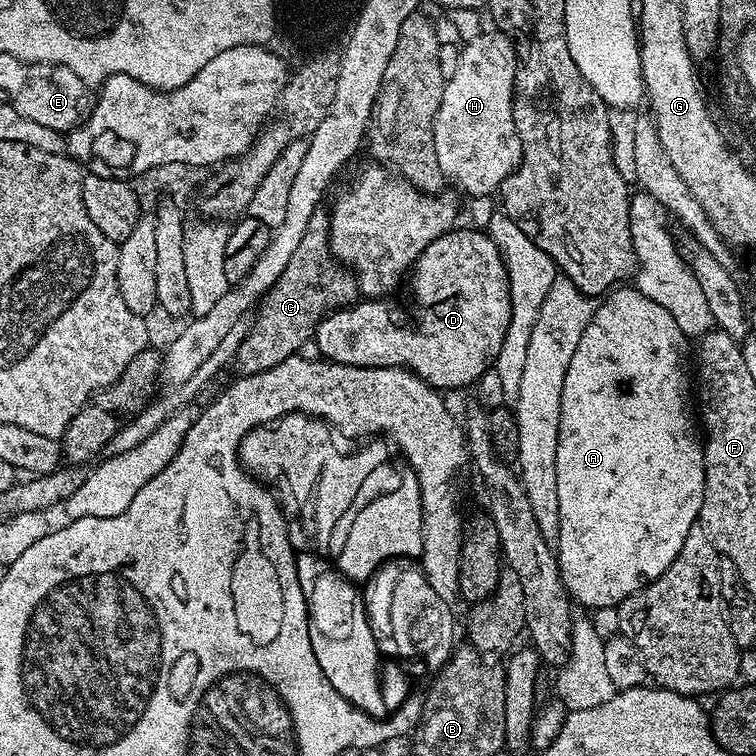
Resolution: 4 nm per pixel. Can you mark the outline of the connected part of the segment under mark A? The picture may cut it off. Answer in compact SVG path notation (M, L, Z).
M620 286L615 290L609 291L596 304L596 313L590 318L590 322L586 326L586 330L582 330L582 338L578 338L578 350L574 350L574 358L570 358L570 370L566 370L566 378L562 386L562 394L560 395L560 421L558 422L558 514L560 515L560 534L558 537L558 545L554 555L560 566L560 581L564 584L564 590L569 597L577 605L585 604L588 610L595 610L600 607L615 608L625 600L634 595L635 592L641 592L647 586L652 584L659 576L666 574L666 570L670 566L670 562L674 562L674 558L678 558L678 550L682 550L682 542L686 542L686 534L696 525L700 519L700 511L702 510L702 498L704 497L704 483L706 482L706 474L704 473L704 445L702 443L701 433L698 431L698 424L692 421L692 412L694 416L694 404L688 401L688 380L690 384L690 364L688 368L688 356L684 351L688 348L689 341L682 334L682 330L678 326L678 322L674 322L674 318L665 308L658 306L658 302L650 302L650 298L646 298L646 294L642 294L635 286Z

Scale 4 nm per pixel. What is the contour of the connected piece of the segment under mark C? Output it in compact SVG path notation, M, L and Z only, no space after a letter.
M317 210L306 226L306 234L298 242L282 278L274 282L258 307L255 309L256 321L251 321L248 333L238 346L234 355L234 365L240 376L249 376L270 370L286 358L297 355L304 343L316 335L316 328L331 312L339 308L351 308L361 299L360 284L351 268L340 263L330 246L328 229L329 213Z

